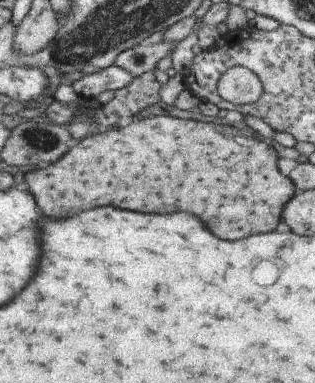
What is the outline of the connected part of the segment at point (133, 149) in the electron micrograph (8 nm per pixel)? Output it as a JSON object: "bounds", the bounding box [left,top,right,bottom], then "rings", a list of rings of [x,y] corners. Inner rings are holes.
{"bounds":[24,115,296,240],"rings":[[[170,115],[139,119],[139,122],[133,121],[129,126],[125,126],[123,130],[111,130],[111,132],[107,132],[103,136],[99,136],[99,134],[89,136],[89,138],[81,140],[77,146],[73,146],[61,160],[57,160],[57,164],[51,163],[43,170],[33,170],[29,174],[25,174],[24,178],[29,190],[35,196],[37,208],[41,208],[45,216],[67,216],[67,214],[73,214],[73,212],[85,210],[85,208],[107,206],[109,202],[115,208],[127,208],[127,210],[139,210],[139,212],[179,212],[181,210],[181,212],[187,212],[187,214],[195,214],[215,236],[221,236],[225,240],[237,240],[237,238],[251,236],[251,234],[263,234],[263,232],[275,230],[275,226],[279,222],[281,208],[295,196],[296,192],[296,186],[289,180],[289,177],[283,176],[277,170],[277,154],[275,154],[275,150],[271,146],[267,146],[263,140],[257,140],[257,138],[253,138],[249,134],[243,134],[241,130],[237,130],[233,126],[221,126],[221,124],[213,124],[213,122],[179,120],[179,118],[171,118]]]}

